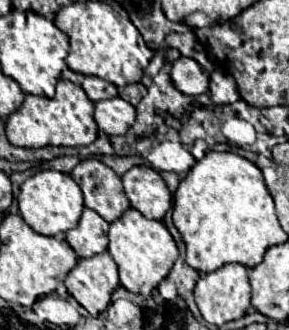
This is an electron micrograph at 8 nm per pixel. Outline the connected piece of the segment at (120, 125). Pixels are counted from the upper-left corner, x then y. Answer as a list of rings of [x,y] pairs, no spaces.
[[[121,97],[95,103],[95,121],[107,135],[125,135],[135,123],[135,107]]]

